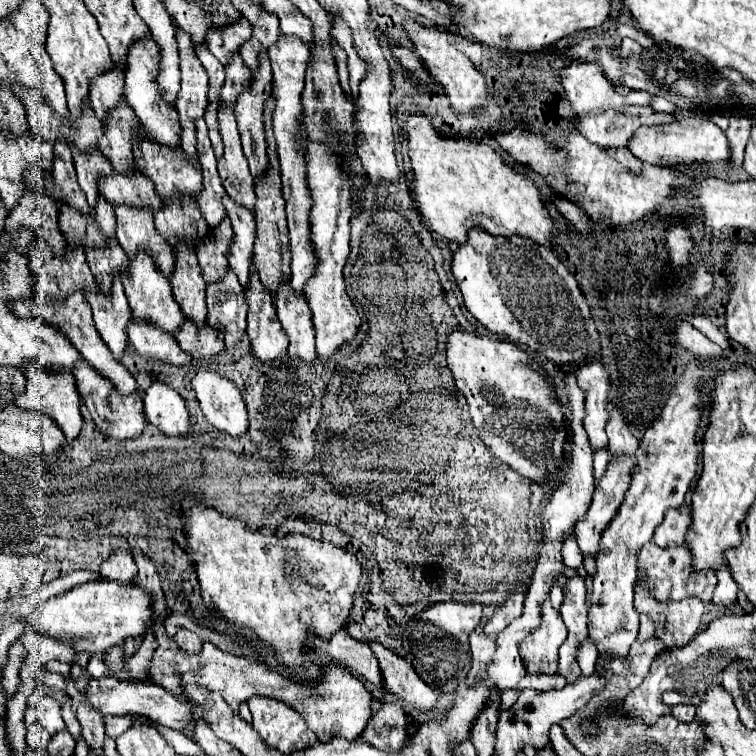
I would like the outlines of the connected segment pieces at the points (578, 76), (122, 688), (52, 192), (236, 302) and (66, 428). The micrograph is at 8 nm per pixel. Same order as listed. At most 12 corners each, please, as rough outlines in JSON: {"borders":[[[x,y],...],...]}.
{"borders":[[[596,62],[558,72],[576,112],[648,106],[652,94],[618,94]],[[88,684],[104,716],[142,714],[194,740],[194,708],[158,684]],[[54,142],[50,180],[42,170],[26,170],[30,184],[40,184],[56,202],[90,214],[76,182],[70,148]],[[230,268],[208,282],[206,320],[226,348],[244,336],[248,306]],[[24,360],[26,390],[16,404],[44,410],[68,442],[82,416],[74,376]]]}

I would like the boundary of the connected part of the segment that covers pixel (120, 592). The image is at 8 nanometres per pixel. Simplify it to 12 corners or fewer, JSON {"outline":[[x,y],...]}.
{"outline":[[98,580],[26,620],[76,652],[146,632],[154,596]]}

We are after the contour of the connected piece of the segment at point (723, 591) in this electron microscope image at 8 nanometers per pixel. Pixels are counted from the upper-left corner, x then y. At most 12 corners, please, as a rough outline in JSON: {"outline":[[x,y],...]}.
{"outline":[[726,564],[716,568],[718,588],[712,602],[726,610],[738,606],[738,584]]}

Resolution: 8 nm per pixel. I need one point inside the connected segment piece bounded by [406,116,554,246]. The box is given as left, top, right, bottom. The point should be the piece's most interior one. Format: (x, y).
(458, 185)

